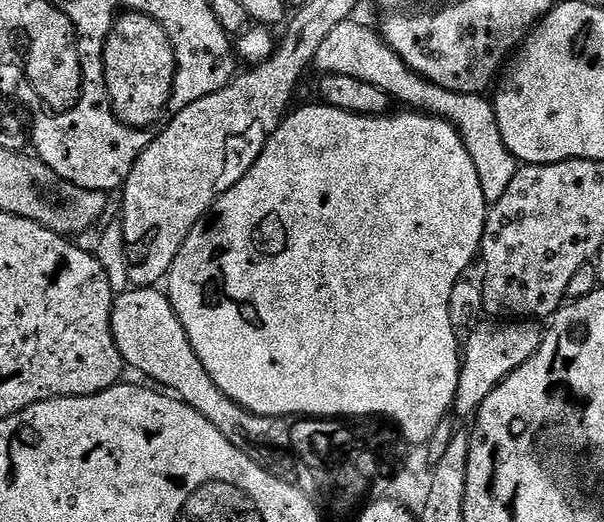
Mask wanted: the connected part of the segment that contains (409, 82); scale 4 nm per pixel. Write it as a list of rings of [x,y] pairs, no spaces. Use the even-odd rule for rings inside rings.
[[[357,19],[339,23],[339,27],[335,27],[335,31],[331,31],[331,35],[327,35],[327,39],[323,39],[323,44],[320,45],[317,52],[315,65],[316,68],[322,69],[320,71],[322,74],[348,75],[350,79],[363,79],[363,83],[371,83],[371,87],[379,87],[379,91],[386,93],[394,102],[402,101],[405,104],[402,106],[408,107],[410,110],[420,111],[426,115],[441,117],[444,121],[450,121],[457,128],[457,134],[463,139],[467,151],[475,163],[475,171],[479,171],[479,183],[483,187],[483,199],[487,203],[503,199],[507,187],[511,187],[511,179],[515,179],[519,162],[507,147],[507,143],[503,143],[497,112],[493,109],[493,101],[488,96],[480,93],[447,91],[443,87],[431,83],[427,78],[418,75],[414,69],[407,67],[407,63],[403,63],[401,56],[387,44],[376,28],[368,29],[367,26],[360,25]]]

